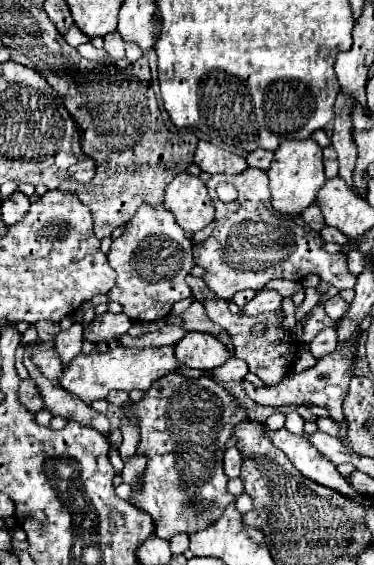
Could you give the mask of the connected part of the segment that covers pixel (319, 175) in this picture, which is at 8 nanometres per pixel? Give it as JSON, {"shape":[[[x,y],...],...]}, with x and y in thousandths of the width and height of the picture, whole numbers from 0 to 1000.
{"shape":[[[813,246],[813,253],[759,253],[749,267],[733,267],[733,285],[717,299],[717,313],[727,366],[759,381],[802,381],[818,366],[829,366],[845,356],[856,331],[866,331],[872,324],[861,264],[834,246]]]}

